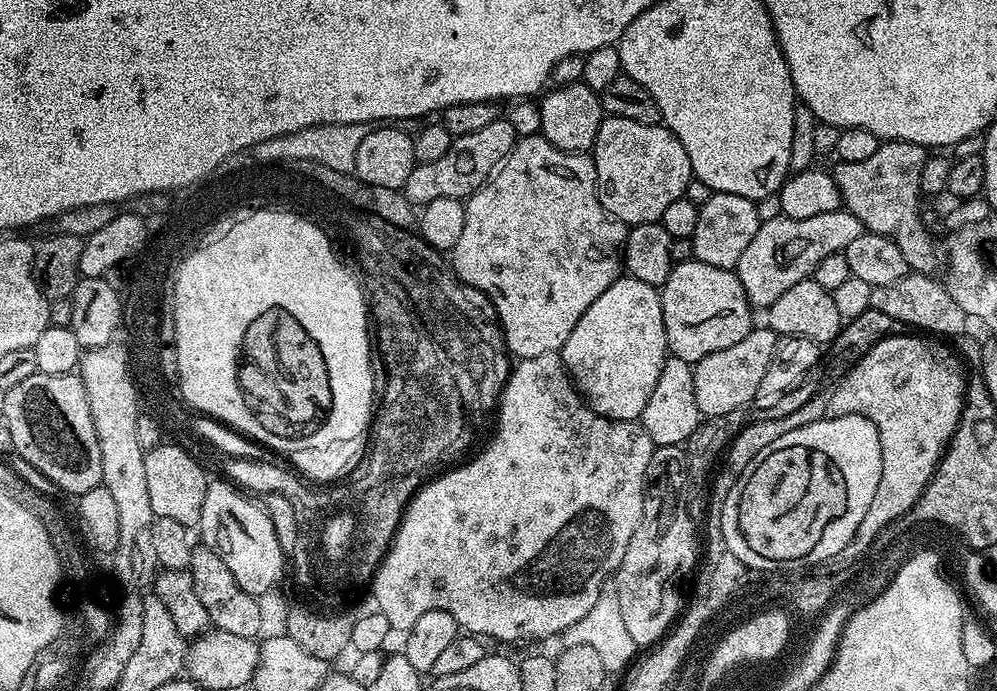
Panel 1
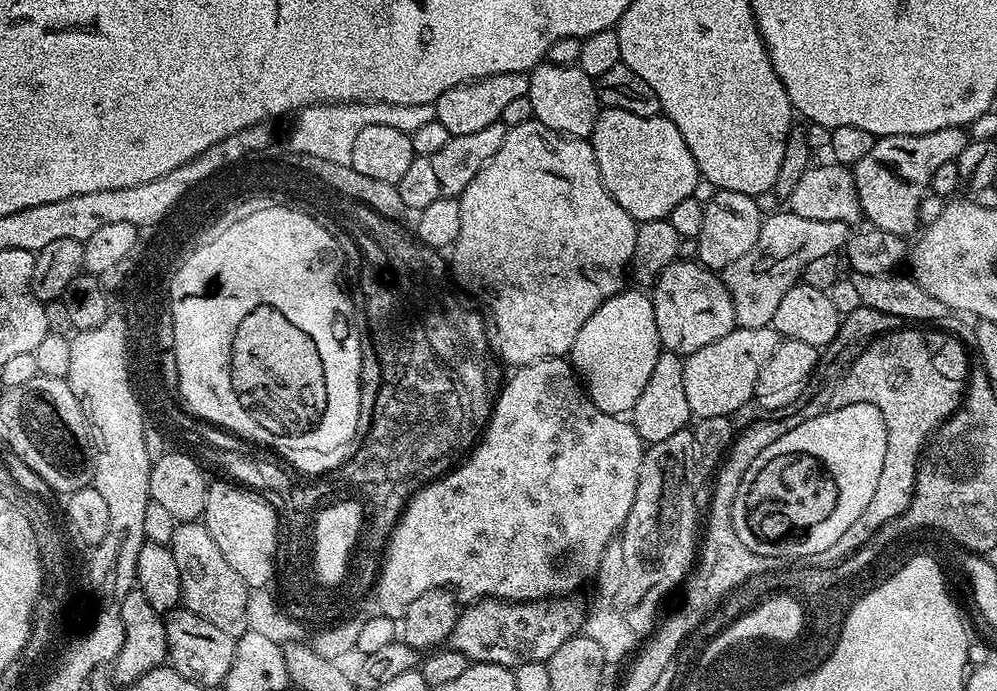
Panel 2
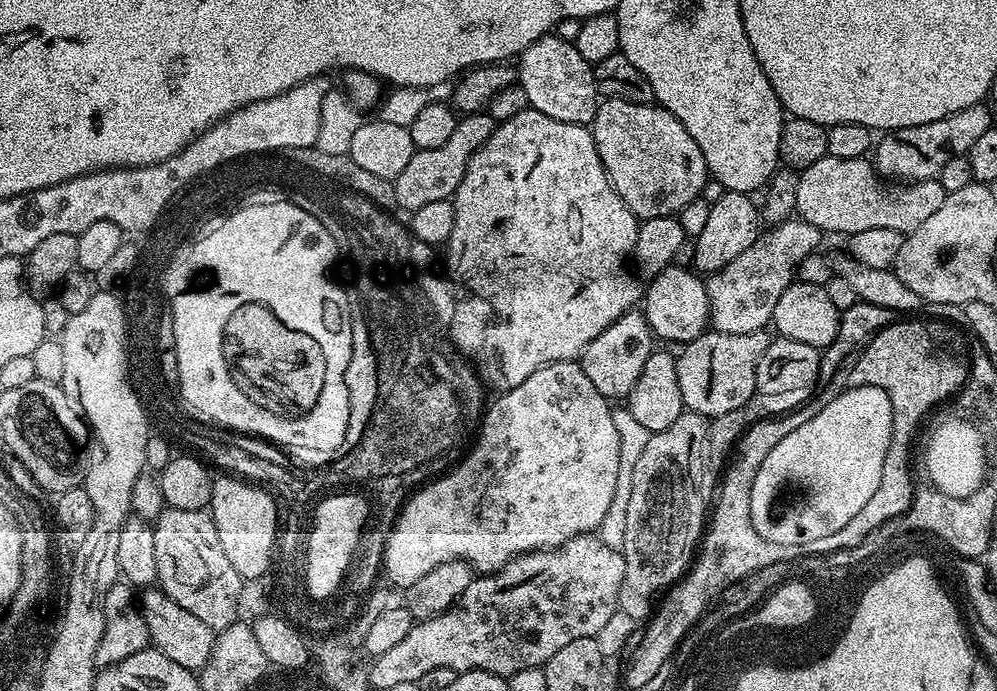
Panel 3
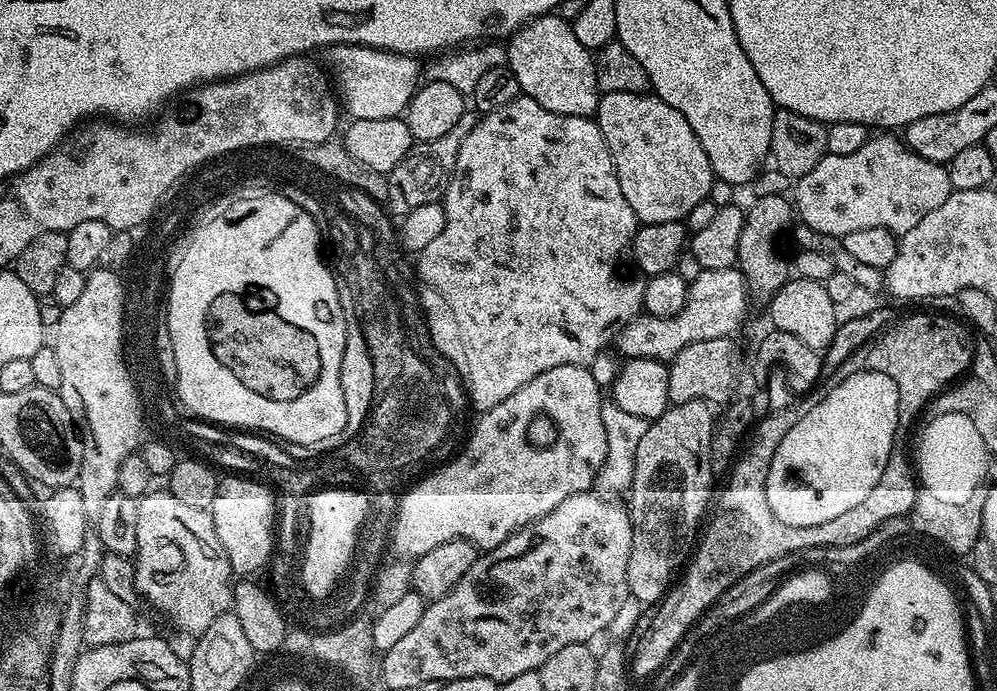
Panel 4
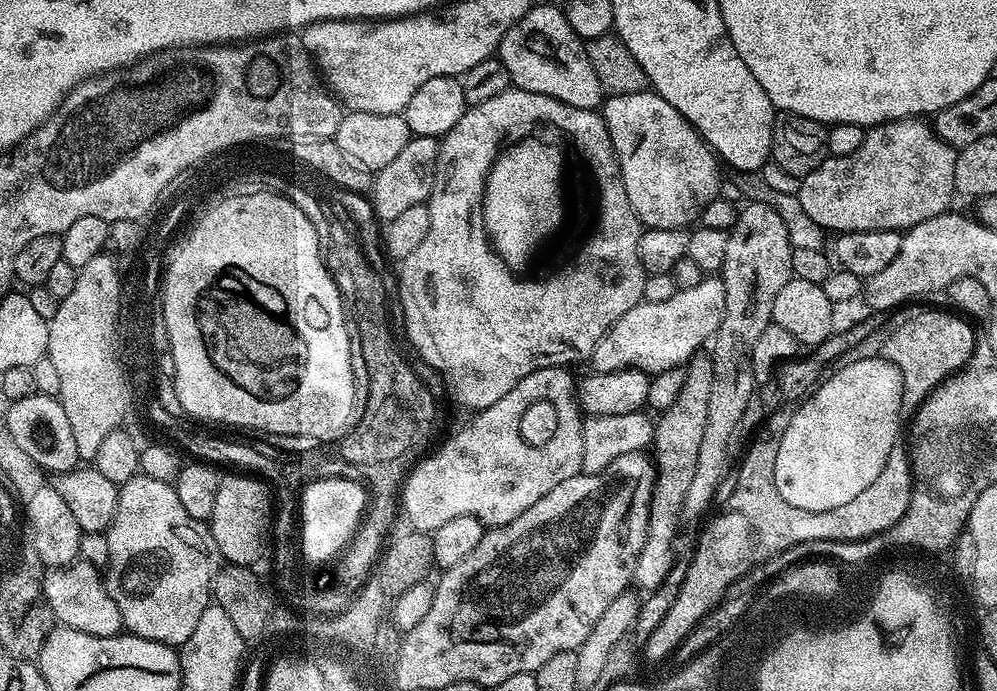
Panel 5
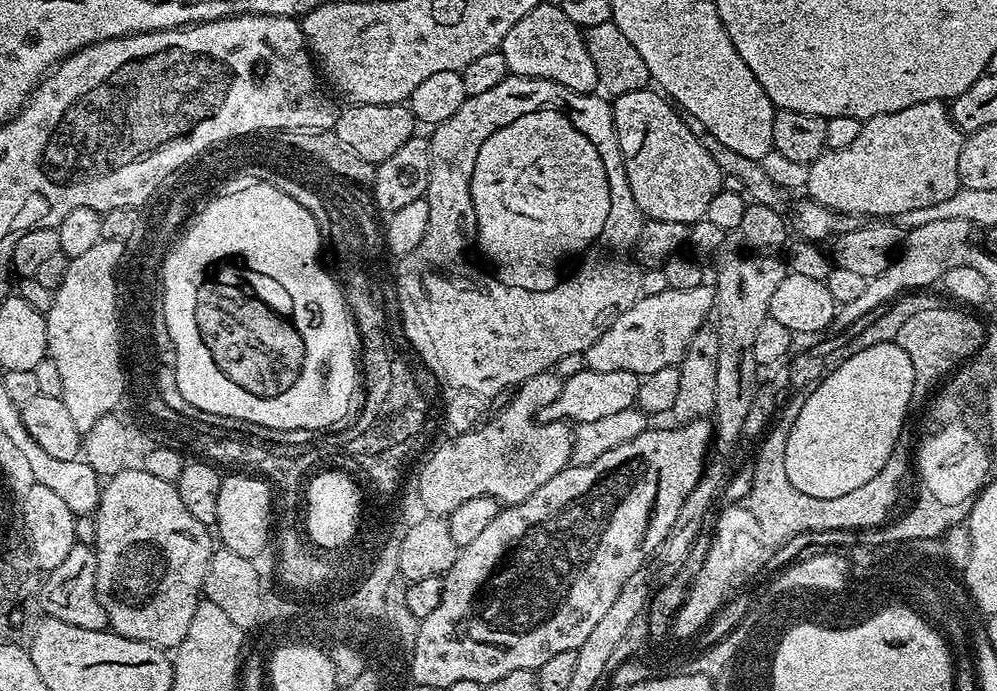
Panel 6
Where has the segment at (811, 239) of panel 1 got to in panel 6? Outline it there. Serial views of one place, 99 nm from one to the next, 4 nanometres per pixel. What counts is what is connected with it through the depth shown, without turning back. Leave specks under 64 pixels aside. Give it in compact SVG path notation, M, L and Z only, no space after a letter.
M703 282L692 290L667 288L662 294L641 296L625 312L618 314L612 325L583 352L584 367L590 370L626 370L641 378L654 374L654 370L675 368L686 354L690 338L694 338L694 334L698 334L698 330L709 323L715 303L716 293L713 285L708 282Z

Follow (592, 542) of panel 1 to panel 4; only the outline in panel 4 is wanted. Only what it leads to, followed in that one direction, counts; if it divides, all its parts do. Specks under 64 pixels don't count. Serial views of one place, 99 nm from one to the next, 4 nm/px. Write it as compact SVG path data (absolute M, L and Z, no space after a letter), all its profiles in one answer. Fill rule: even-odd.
M583 364L554 366L554 370L546 370L538 374L538 378L526 382L526 386L514 390L514 394L498 402L498 406L479 413L468 436L468 445L443 466L417 479L405 491L409 492L401 498L400 505L395 505L390 531L391 547L393 544L404 558L419 558L434 550L434 546L442 546L442 542L451 540L468 540L480 550L496 548L518 529L526 528L550 514L550 510L566 502L566 498L589 491L595 485L607 452L600 392L602 385L594 382L591 367ZM539 412L549 412L556 423L556 437L549 448L535 448L528 444L528 427Z

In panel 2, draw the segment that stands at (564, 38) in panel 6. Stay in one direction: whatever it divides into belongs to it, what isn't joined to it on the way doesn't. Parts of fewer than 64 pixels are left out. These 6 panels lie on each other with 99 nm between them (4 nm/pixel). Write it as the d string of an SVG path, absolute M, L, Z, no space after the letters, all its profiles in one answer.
M541 62L532 69L528 80L530 106L535 120L550 126L550 130L563 132L577 138L591 137L598 111L596 85L593 77L587 76L581 68L568 64Z

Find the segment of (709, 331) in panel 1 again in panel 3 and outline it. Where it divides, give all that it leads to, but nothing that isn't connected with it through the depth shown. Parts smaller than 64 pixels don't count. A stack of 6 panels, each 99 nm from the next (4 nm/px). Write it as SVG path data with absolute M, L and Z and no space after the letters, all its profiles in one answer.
M670 267L662 270L662 274L647 281L643 289L642 311L657 341L669 340L675 346L686 345L709 327L712 303L707 283L692 268Z

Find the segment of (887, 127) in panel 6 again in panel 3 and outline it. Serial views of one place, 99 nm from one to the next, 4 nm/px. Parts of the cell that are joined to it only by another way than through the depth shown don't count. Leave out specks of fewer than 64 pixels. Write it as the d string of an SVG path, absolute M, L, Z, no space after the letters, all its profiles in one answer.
M824 156L814 162L814 166L800 172L796 203L799 219L810 222L824 234L851 234L858 230L870 230L874 226L886 226L886 230L907 234L918 230L926 218L933 216L942 207L946 195L936 178L908 182L903 186L888 186L892 188L884 188L883 183L885 181L878 175L871 159Z

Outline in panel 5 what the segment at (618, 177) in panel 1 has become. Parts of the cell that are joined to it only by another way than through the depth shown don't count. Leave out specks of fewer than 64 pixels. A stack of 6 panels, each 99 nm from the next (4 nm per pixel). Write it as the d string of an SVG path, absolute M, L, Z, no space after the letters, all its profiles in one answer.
M651 90L608 96L602 104L602 115L620 163L626 198L630 198L641 225L658 230L695 225L704 207L717 199L722 173L716 153L697 134L693 124L682 118L666 98Z

